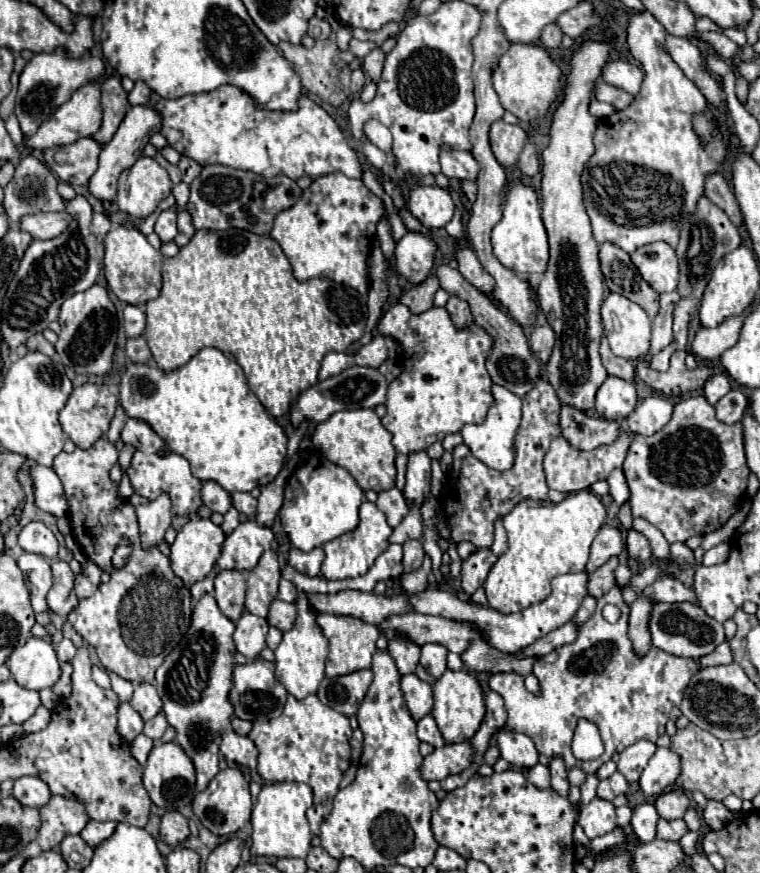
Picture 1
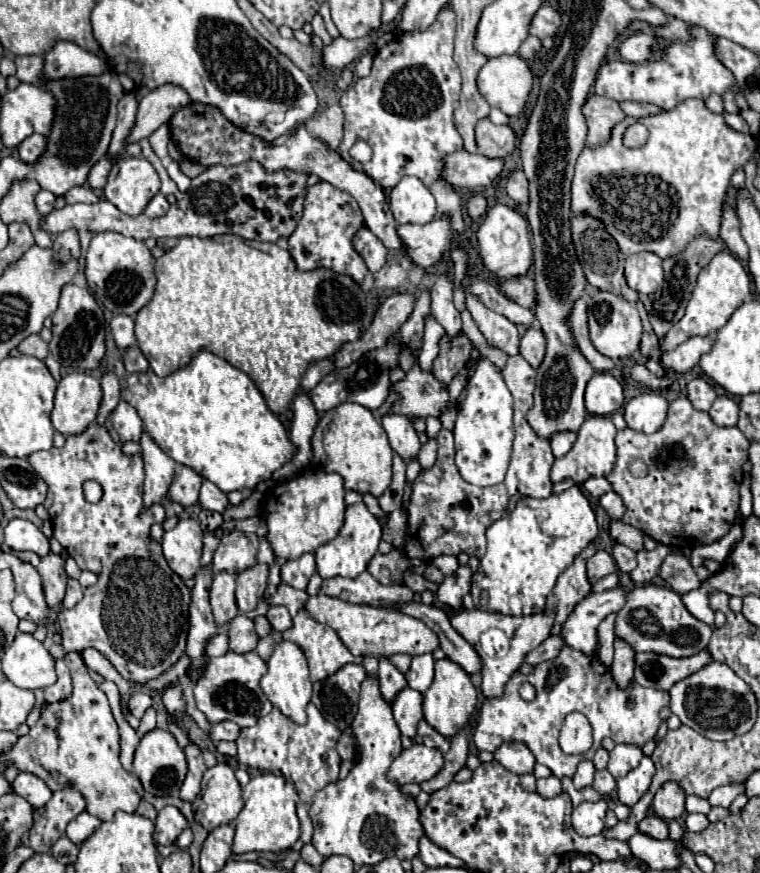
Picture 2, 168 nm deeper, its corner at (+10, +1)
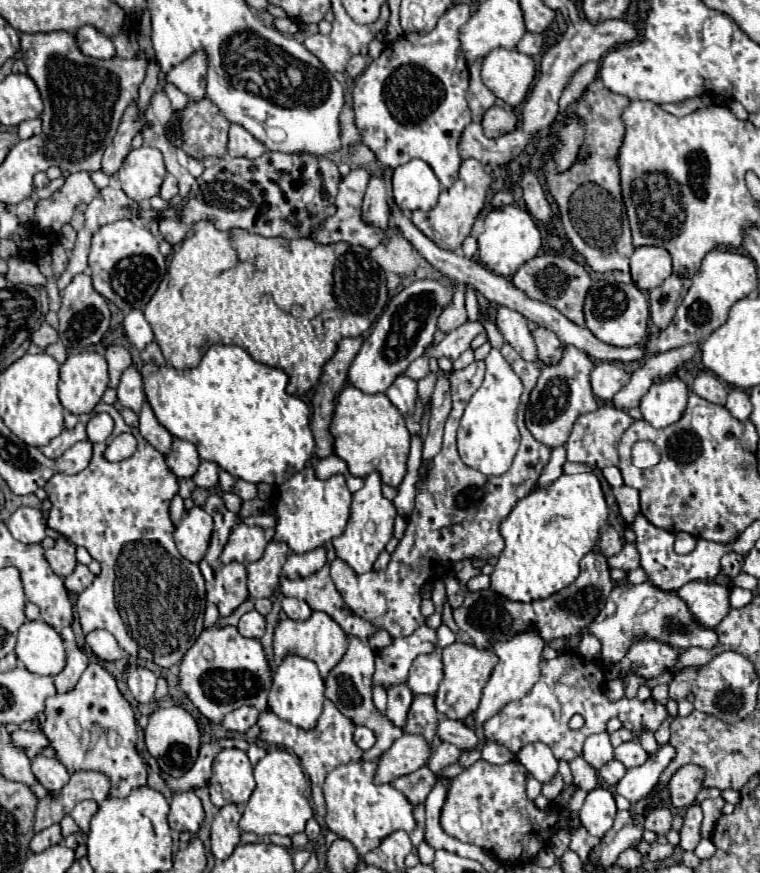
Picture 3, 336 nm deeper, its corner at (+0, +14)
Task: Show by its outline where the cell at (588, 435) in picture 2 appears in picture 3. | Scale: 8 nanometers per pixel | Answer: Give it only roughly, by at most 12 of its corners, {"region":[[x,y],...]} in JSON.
{"region":[[611,403],[573,425],[567,461],[617,465],[617,445],[633,423]]}

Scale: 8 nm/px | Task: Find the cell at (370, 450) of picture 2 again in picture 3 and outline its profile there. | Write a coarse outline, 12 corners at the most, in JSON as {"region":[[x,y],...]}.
{"region":[[345,385],[329,427],[353,477],[399,487],[405,419],[383,393]]}

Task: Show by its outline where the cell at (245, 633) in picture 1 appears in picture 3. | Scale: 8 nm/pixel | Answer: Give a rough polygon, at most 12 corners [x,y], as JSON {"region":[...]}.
{"region":[[249,611],[237,625],[243,637],[261,639],[265,635],[265,617]]}

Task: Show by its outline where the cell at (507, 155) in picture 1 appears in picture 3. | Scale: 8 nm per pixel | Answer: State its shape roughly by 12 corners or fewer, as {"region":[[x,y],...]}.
{"region":[[497,105],[483,115],[487,137],[515,131],[515,113]]}

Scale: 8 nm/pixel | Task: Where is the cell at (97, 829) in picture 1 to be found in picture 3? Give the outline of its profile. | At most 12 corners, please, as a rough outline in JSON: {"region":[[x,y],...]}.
{"region":[[81,801],[71,817],[83,833],[89,833],[89,823],[97,813],[95,801]]}

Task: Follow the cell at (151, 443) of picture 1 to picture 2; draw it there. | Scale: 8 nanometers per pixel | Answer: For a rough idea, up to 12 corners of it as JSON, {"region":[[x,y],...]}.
{"region":[[125,400],[111,412],[121,440],[139,440],[143,422]]}

